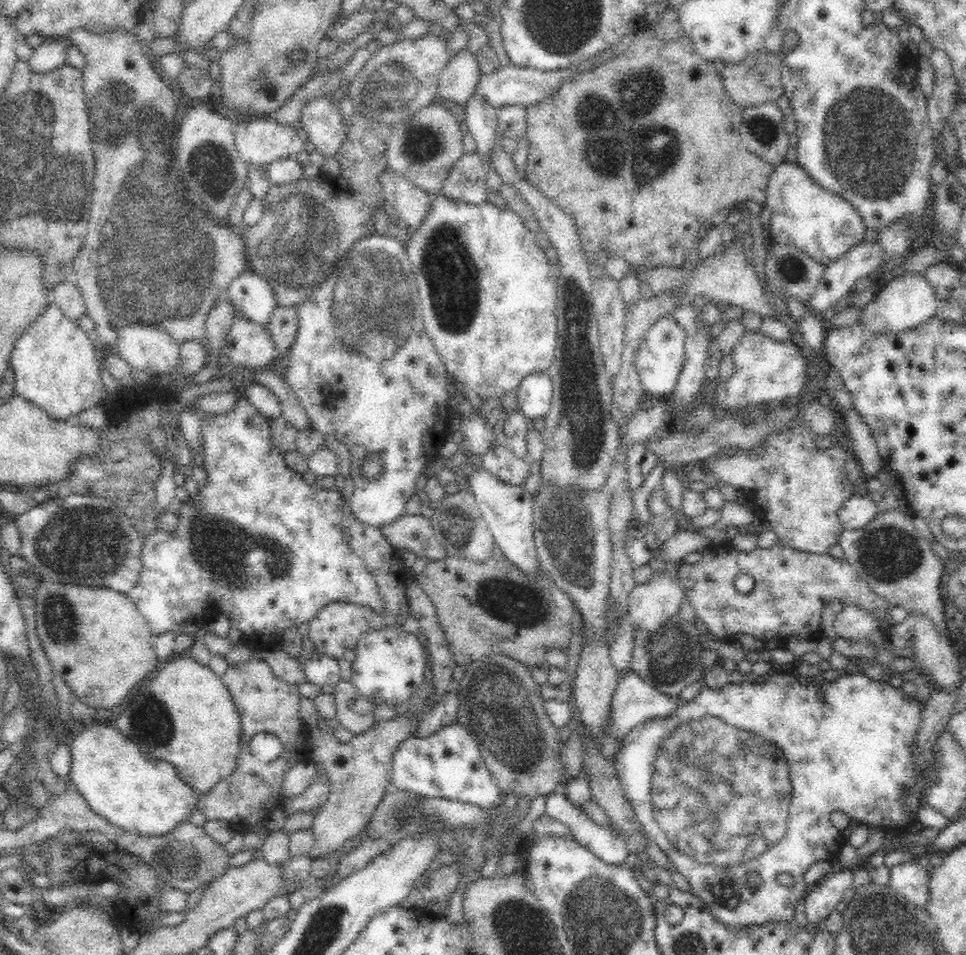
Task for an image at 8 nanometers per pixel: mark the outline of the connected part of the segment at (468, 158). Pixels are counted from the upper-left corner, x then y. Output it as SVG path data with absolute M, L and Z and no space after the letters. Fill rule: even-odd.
M476 152L462 154L462 158L452 166L440 192L444 192L444 196L450 200L480 206L488 196L488 172L490 168L482 164Z

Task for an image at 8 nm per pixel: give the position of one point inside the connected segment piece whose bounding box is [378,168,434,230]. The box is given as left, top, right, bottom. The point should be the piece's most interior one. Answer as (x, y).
(409, 205)

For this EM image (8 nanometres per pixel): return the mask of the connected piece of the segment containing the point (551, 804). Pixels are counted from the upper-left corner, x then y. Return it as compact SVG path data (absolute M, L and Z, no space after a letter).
M548 794L544 800L546 814L558 822L564 822L572 828L574 834L578 834L578 842L582 846L588 846L596 856L600 856L604 862L610 864L624 864L630 850L624 838L618 838L610 834L610 830L604 830L596 826L590 818L586 818L572 802L564 798L564 794Z

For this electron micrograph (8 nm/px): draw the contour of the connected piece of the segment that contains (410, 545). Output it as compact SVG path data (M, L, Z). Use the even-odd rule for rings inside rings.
M404 516L398 518L398 522L390 522L390 526L380 530L392 542L392 546L396 546L398 552L410 550L418 558L426 560L446 558L446 550L438 542L428 516Z

